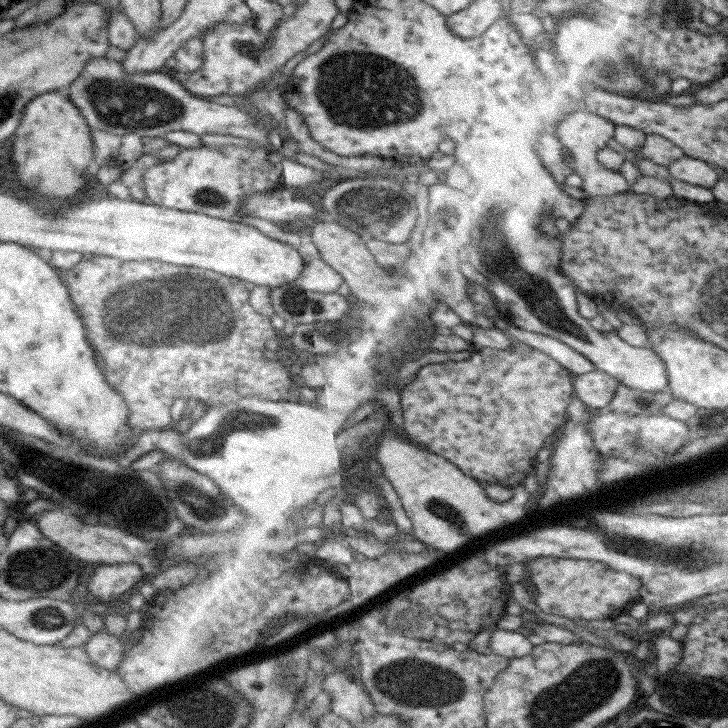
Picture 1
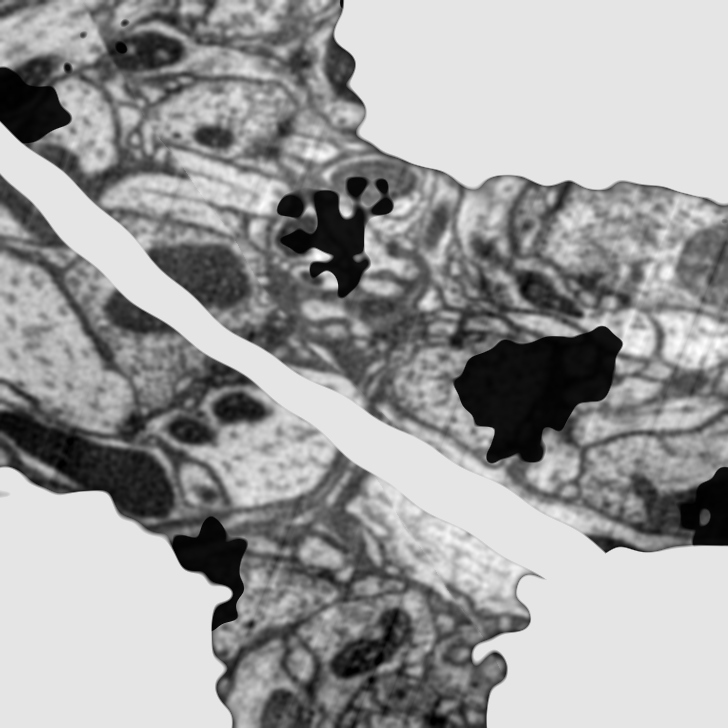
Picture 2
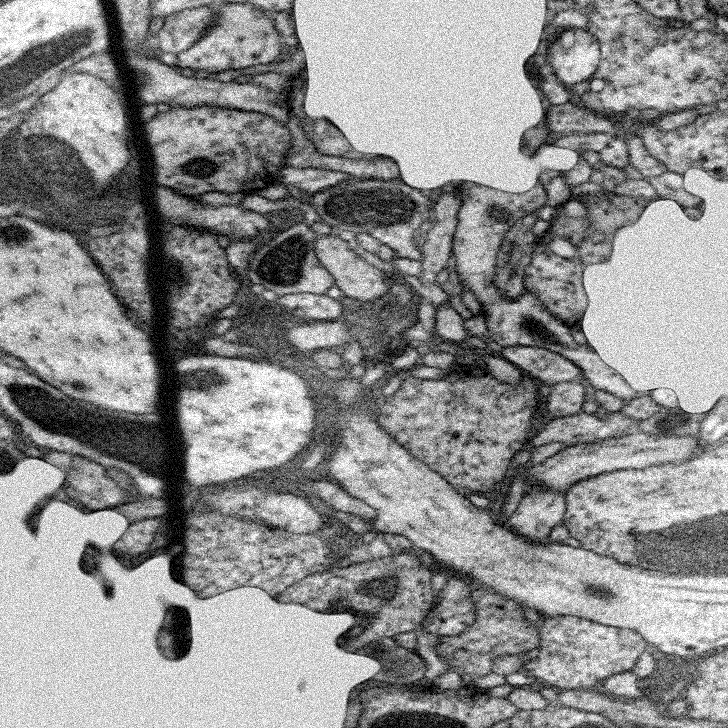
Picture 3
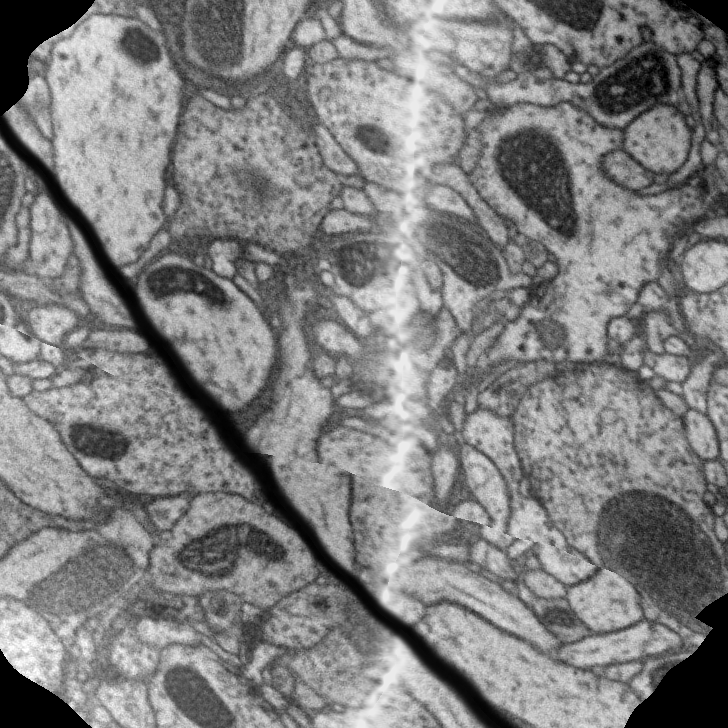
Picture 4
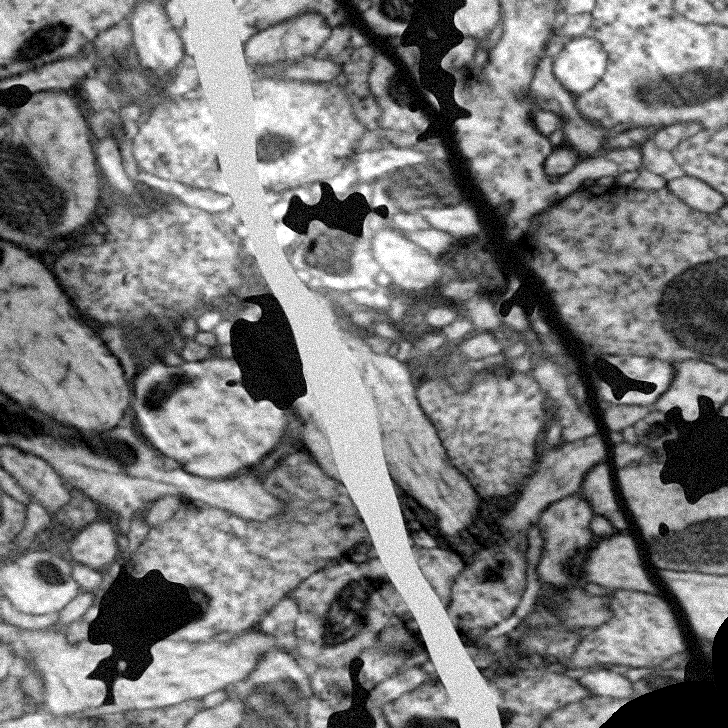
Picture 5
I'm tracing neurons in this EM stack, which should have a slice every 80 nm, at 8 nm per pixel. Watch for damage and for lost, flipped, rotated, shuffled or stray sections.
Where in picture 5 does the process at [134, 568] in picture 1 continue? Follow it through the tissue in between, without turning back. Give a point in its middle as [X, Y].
[94, 546]

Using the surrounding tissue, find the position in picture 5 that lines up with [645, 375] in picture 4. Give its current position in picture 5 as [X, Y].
[608, 184]

